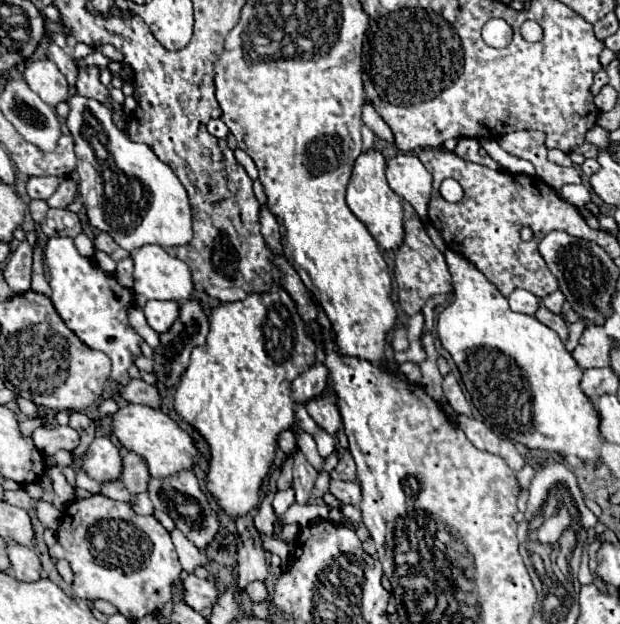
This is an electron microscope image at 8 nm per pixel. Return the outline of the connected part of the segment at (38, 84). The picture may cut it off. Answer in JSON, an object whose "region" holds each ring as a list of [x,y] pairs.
{"region":[[[49,59],[27,63],[25,81],[51,107],[55,107],[61,101],[67,101],[69,97],[67,79]]]}

